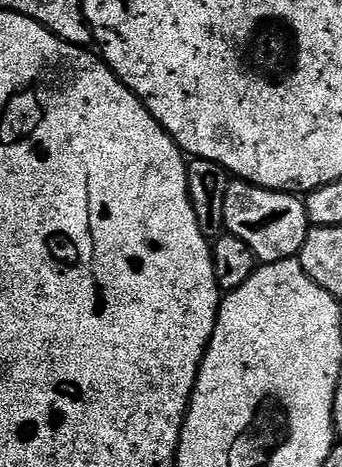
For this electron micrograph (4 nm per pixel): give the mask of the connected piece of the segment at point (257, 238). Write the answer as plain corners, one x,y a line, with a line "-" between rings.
232,182
228,186
227,202
231,208
230,228
233,235
246,242
257,261
273,264
279,260
299,257
310,227
304,200
299,195
291,192
271,192
269,188
257,188
255,184

